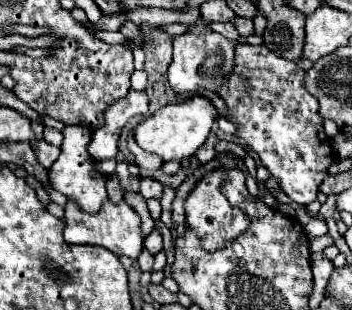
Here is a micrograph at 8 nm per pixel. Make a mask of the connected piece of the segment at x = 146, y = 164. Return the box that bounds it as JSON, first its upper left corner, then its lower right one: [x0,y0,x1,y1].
[128,135,164,171]

